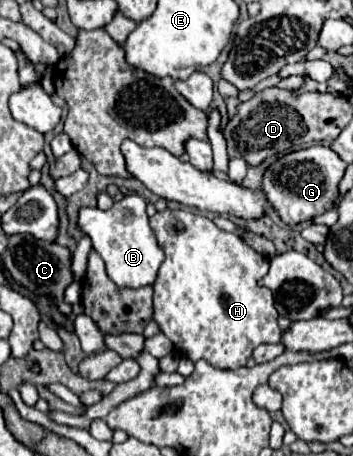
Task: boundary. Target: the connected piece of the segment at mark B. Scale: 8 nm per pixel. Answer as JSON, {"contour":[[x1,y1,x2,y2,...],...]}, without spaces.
{"contour":[[129,195,117,201,109,211,101,209,81,209,79,227,91,237,93,249,103,257,107,265,109,279,119,287,143,287,153,285,157,279,157,269,161,267,165,255,157,245,155,233,151,231,149,217,145,213,145,199,139,195]]}

